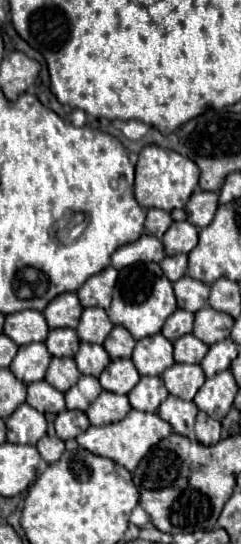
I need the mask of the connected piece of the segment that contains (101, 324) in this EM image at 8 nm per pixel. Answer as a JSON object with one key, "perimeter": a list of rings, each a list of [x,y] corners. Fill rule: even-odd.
{"perimeter":[[[85,308],[79,320],[79,326],[77,326],[77,336],[81,342],[103,344],[111,328],[113,324],[103,308]]]}

